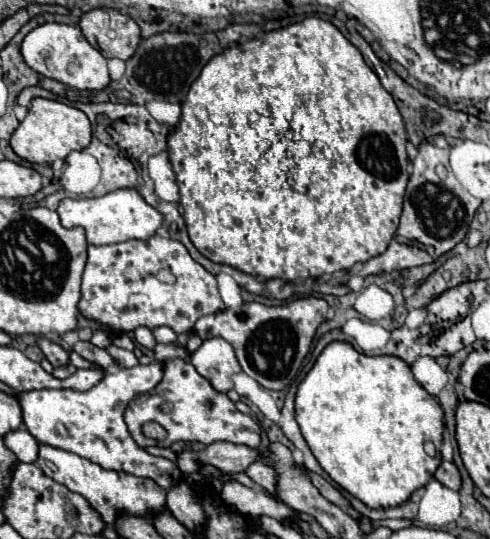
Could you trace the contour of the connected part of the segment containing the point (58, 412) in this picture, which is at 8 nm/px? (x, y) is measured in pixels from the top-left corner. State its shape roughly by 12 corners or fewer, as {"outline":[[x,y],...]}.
{"outline":[[162,364],[118,368],[94,388],[30,390],[22,418],[52,444],[110,470],[182,482],[176,462],[142,450],[124,408]]}

